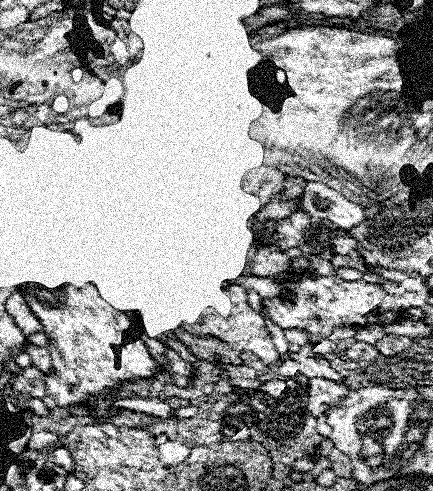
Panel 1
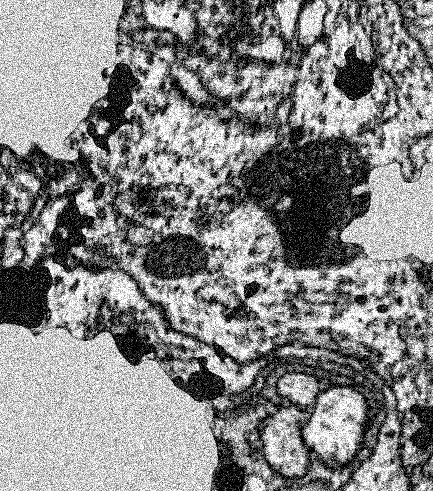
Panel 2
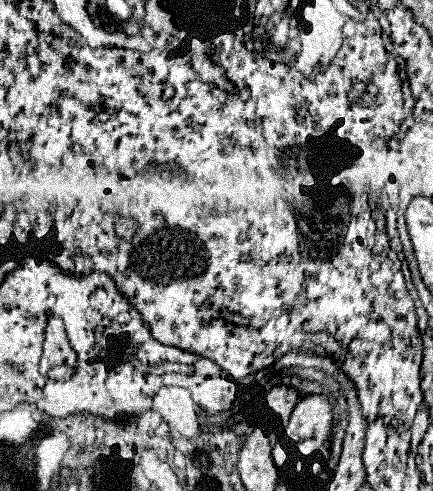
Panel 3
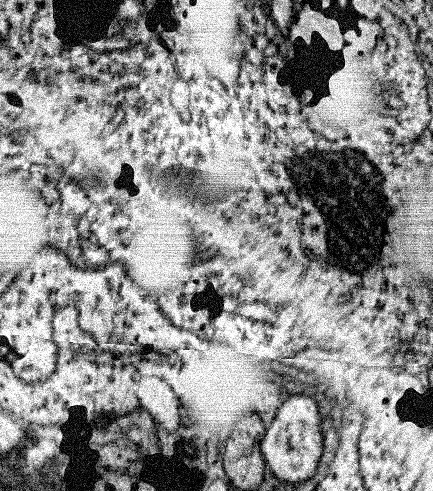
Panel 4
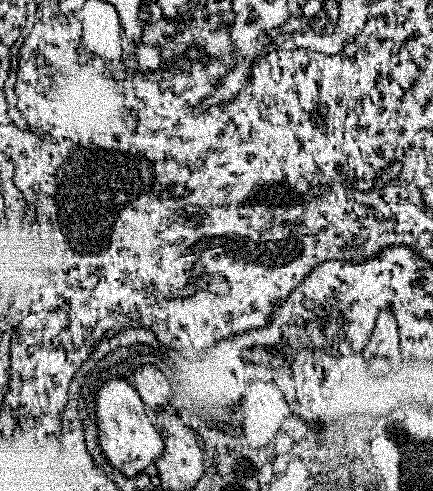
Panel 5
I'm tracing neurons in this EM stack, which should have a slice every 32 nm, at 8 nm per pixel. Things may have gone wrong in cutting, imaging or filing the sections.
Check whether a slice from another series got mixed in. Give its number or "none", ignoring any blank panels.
1

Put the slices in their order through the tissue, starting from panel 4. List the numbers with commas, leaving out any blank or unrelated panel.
4, 3, 5, 2

